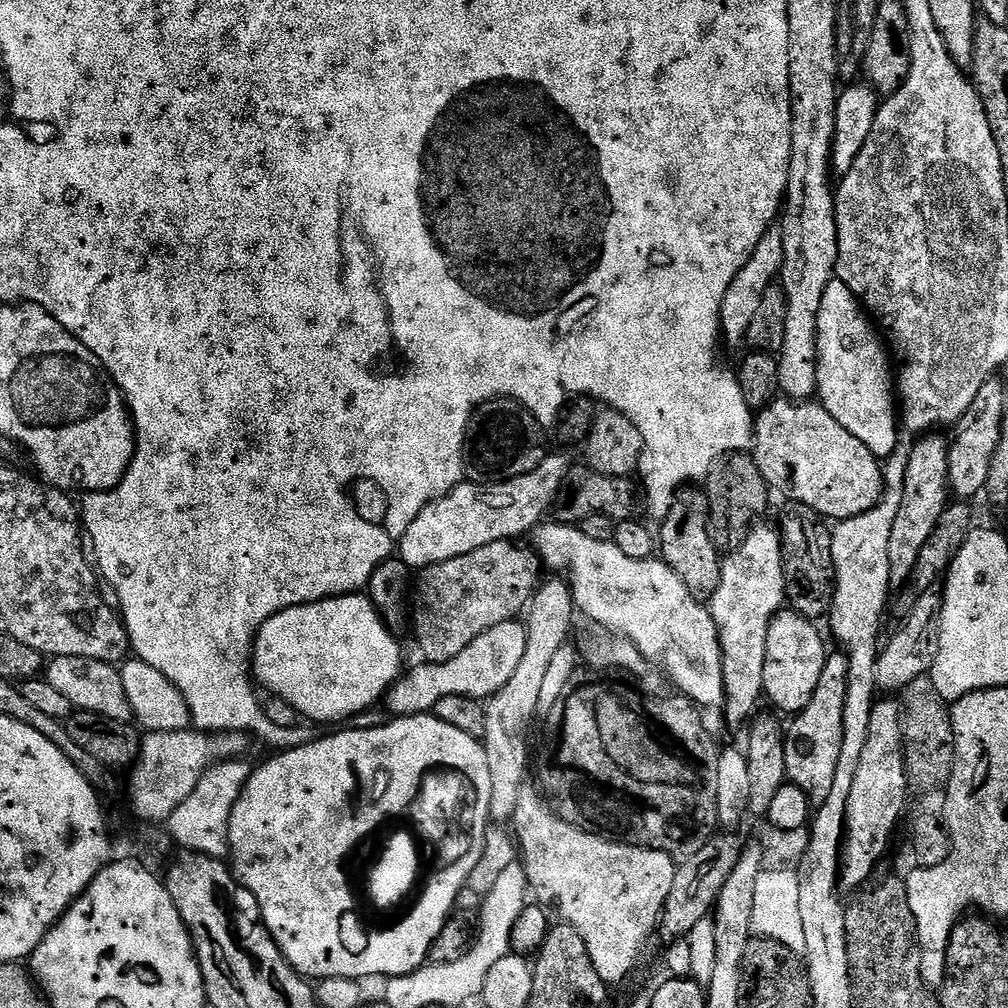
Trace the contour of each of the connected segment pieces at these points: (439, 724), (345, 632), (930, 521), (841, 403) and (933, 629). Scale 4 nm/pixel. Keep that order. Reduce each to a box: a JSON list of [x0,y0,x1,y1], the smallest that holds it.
[[230,714,492,982],[252,594,402,724],[890,434,950,586],[818,278,898,458],[876,585,943,694]]

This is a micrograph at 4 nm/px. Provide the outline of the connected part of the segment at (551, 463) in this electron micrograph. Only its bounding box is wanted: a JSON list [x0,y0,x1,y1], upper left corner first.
[399,454,570,570]

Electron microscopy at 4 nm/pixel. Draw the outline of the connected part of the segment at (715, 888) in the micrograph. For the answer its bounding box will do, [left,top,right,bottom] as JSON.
[659,834,745,942]

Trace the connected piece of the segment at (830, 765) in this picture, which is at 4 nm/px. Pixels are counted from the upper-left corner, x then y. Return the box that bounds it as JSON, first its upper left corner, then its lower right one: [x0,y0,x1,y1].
[784,651,848,810]

